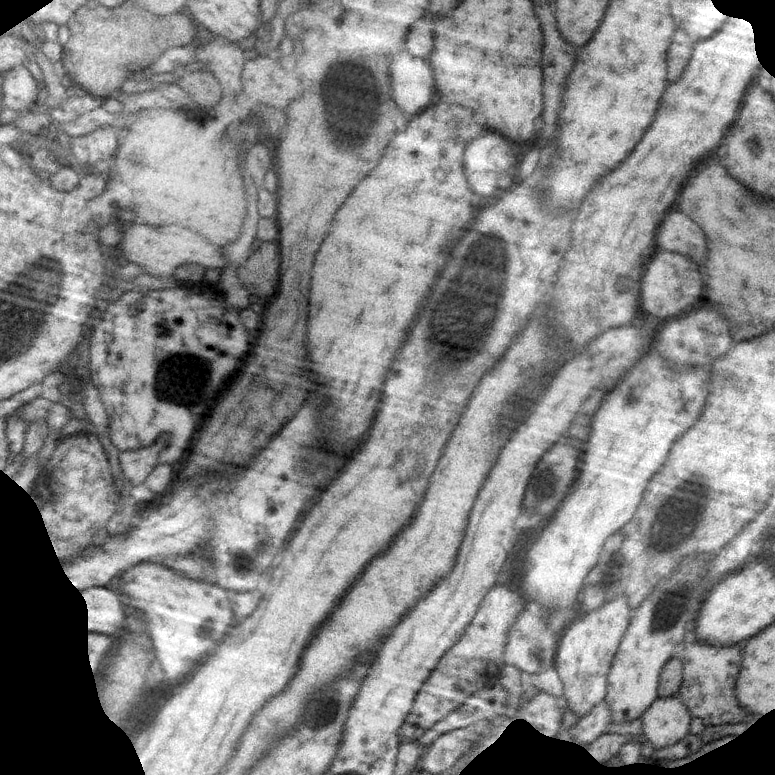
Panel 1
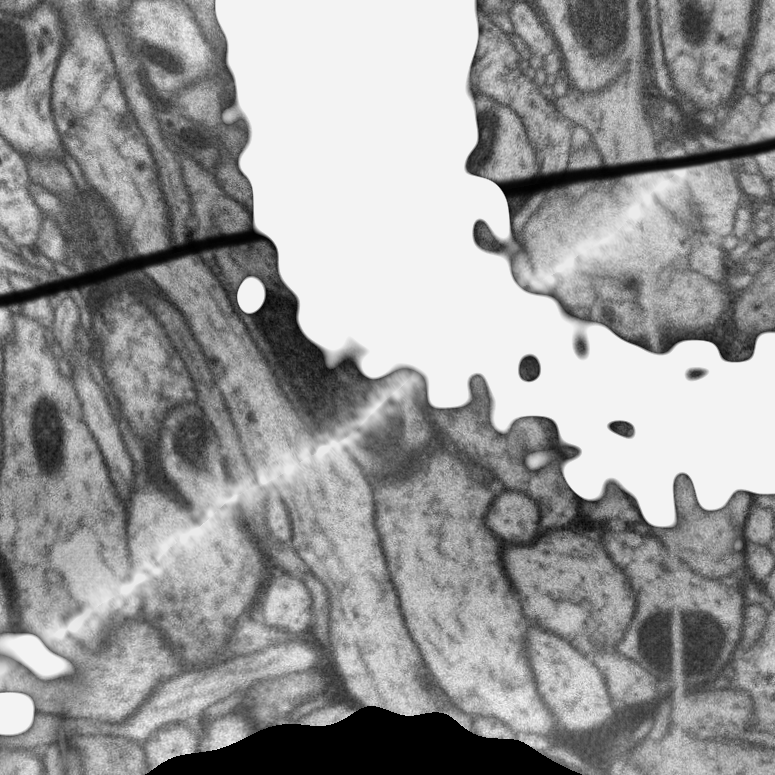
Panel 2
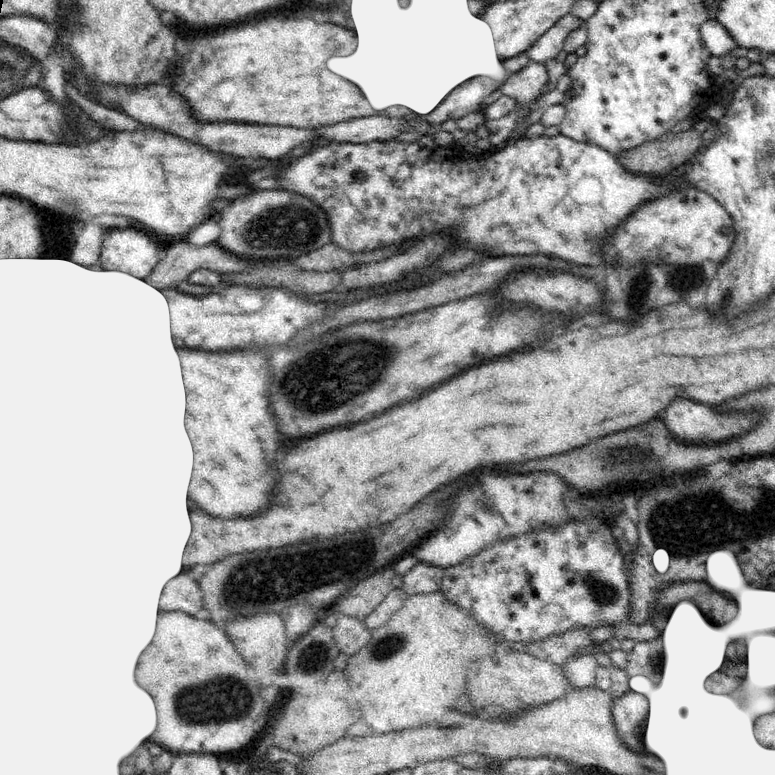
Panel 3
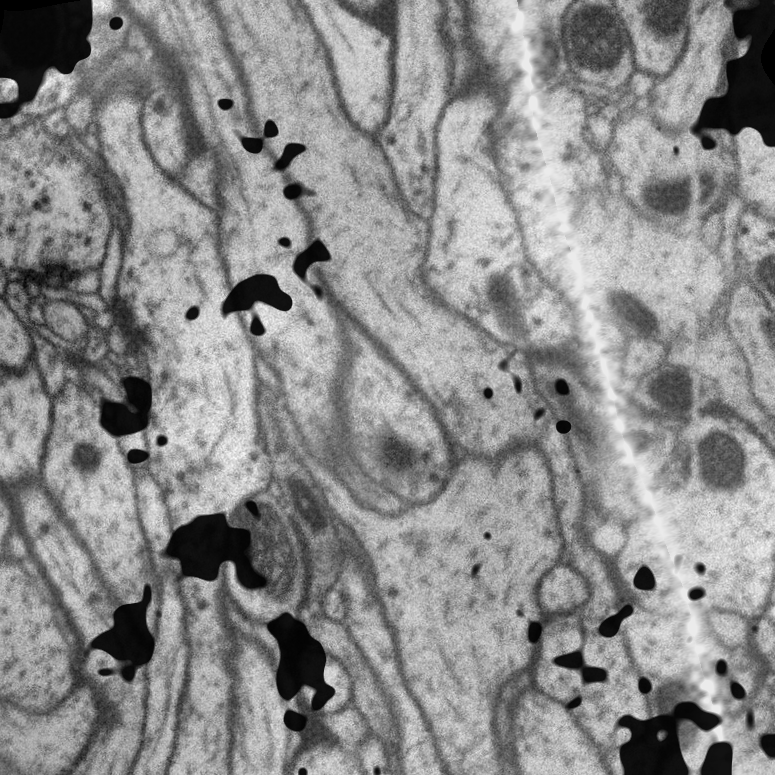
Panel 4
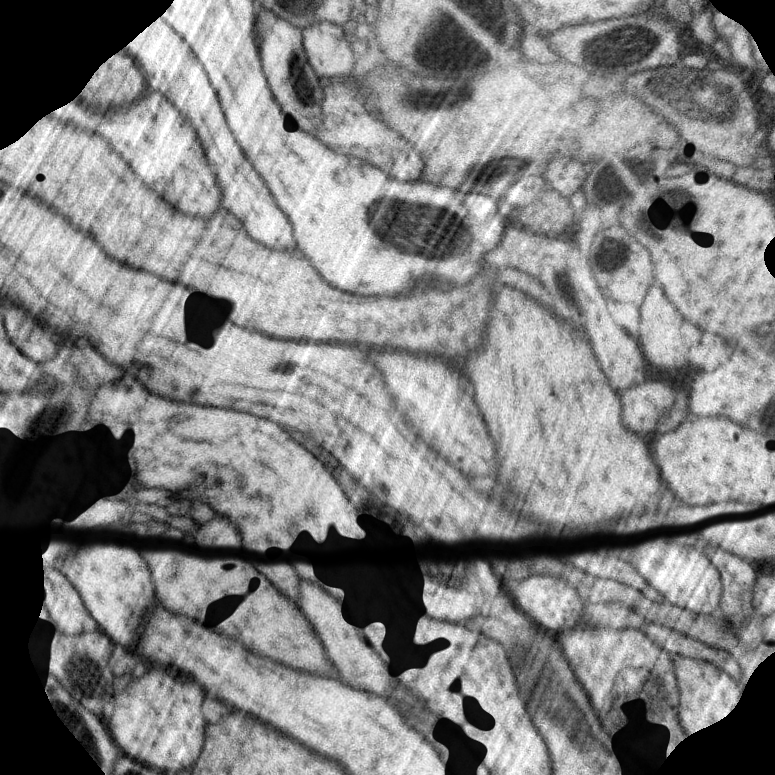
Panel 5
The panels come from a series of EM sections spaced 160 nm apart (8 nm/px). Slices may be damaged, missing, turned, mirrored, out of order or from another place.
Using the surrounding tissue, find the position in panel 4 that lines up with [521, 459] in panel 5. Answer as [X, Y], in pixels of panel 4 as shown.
[457, 528]

